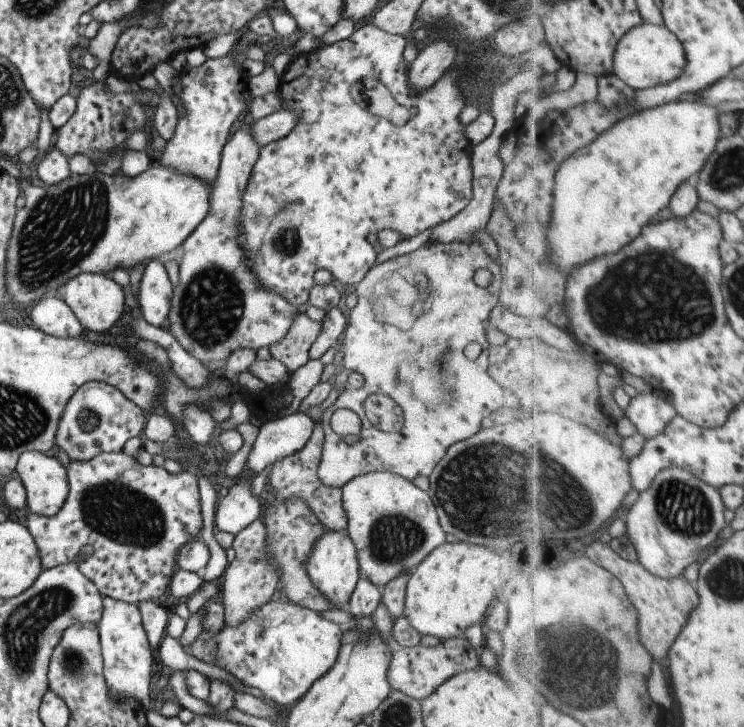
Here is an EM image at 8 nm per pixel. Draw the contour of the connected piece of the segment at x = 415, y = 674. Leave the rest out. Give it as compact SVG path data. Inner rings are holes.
M464 636L441 641L432 647L422 644L414 647L396 647L388 667L388 682L392 689L421 701L455 674L464 670L476 670L479 665L481 661L476 648Z

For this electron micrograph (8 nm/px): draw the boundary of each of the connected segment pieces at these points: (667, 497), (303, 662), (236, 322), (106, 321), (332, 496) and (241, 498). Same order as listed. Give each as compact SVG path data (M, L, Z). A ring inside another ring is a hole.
M668 468L658 476L658 482L646 492L641 492L637 502L632 506L627 515L627 532L638 550L639 561L649 567L660 578L680 578L684 570L692 563L701 562L704 552L710 552L720 536L720 532L728 526L724 510L727 506L721 494L721 489L712 486L705 479L700 478L694 471L685 468Z
M275 596L266 606L254 610L254 614L250 614L250 620L244 620L238 626L224 625L218 634L199 634L189 652L202 662L226 670L236 682L260 690L263 696L276 705L292 706L310 690L310 686L313 686L318 678L322 678L333 668L342 646L342 630L343 626L326 620L318 611L302 608L284 597Z
M250 124L241 127L224 145L218 178L211 184L210 210L206 218L182 244L184 254L178 266L179 284L173 287L165 326L190 356L204 364L210 360L228 360L230 354L238 349L257 352L261 348L269 349L286 336L294 316L301 311L258 282L246 264L244 250L238 242L242 195L261 150L250 132Z
M78 274L58 288L58 296L70 306L78 322L90 332L106 332L109 330L126 310L126 294L120 284L116 284L110 277L101 274Z
M321 424L313 428L312 438L308 444L284 460L275 462L270 470L268 487L275 492L275 500L290 500L290 498L302 498L308 508L314 512L314 516L328 529L343 531L348 524L347 516L342 504L342 491L338 487L329 487L322 484L318 478L317 470L323 454L323 430Z
M251 473L240 475L238 482L234 482L226 496L219 497L214 522L220 531L230 532L236 536L260 518L262 510L258 497L251 489L252 478Z

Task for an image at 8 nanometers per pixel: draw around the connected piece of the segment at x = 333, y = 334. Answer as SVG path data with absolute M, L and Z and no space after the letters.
M339 307L329 310L323 318L322 332L308 350L310 359L320 359L328 348L334 347L338 338L342 336L342 332L346 330L346 326L348 326L348 320L346 320L346 316L342 314Z

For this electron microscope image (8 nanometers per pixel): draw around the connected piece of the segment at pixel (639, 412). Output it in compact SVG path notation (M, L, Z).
M639 393L625 411L627 418L648 439L657 437L668 429L678 418L679 412L675 404L666 395L656 393Z

